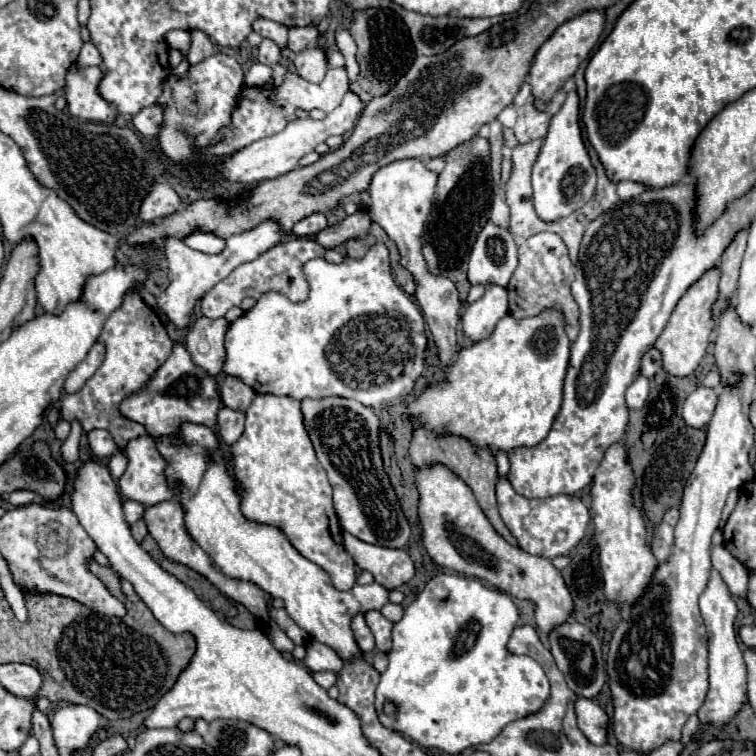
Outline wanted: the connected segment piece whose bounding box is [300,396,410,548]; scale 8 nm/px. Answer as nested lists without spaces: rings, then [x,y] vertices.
[[[338,396],[320,400],[308,398],[302,400],[300,408],[318,462],[326,470],[334,488],[334,508],[342,530],[368,544],[402,548],[410,538],[410,524],[400,508],[400,502],[382,464],[380,418],[372,408]]]

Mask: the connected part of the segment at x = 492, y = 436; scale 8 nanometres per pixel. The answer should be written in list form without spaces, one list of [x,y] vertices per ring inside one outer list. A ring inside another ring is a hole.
[[[544,308],[544,312],[540,312],[538,316],[520,318],[520,320],[516,320],[514,316],[506,314],[506,316],[496,324],[496,330],[494,330],[494,334],[492,334],[490,338],[480,340],[480,342],[476,342],[476,344],[472,344],[472,346],[468,346],[468,348],[462,348],[462,350],[458,352],[458,358],[452,362],[448,374],[438,382],[438,386],[430,386],[424,394],[420,394],[420,396],[408,406],[406,414],[418,418],[420,424],[424,424],[426,428],[430,428],[430,430],[434,430],[434,432],[438,432],[438,434],[464,436],[464,438],[468,438],[472,444],[476,444],[476,446],[488,446],[490,450],[504,450],[504,452],[508,452],[508,450],[518,448],[518,446],[536,446],[536,444],[540,444],[540,442],[548,436],[548,432],[550,432],[550,428],[552,428],[552,424],[554,424],[554,420],[556,420],[556,416],[558,416],[558,412],[560,412],[562,386],[564,386],[564,376],[566,376],[568,362],[570,362],[570,340],[568,340],[566,332],[564,332],[564,314],[562,314],[562,312],[556,312],[556,308]]]

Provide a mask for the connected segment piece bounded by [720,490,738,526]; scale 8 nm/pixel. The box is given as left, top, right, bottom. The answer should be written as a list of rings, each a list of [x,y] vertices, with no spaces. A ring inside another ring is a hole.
[[[732,490],[732,492],[728,494],[726,506],[724,506],[724,510],[722,510],[722,522],[720,522],[720,526],[724,526],[724,524],[726,524],[726,520],[728,520],[728,516],[732,514],[732,510],[734,510],[736,502],[738,502],[738,490]]]

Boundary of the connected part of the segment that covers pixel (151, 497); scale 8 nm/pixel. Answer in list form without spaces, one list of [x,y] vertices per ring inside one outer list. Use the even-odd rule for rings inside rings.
[[[144,434],[142,438],[136,438],[136,440],[130,440],[126,444],[126,448],[134,448],[134,452],[128,452],[128,468],[124,472],[124,476],[120,478],[118,486],[120,486],[120,494],[126,498],[126,500],[136,500],[136,502],[142,502],[144,506],[154,506],[158,502],[164,502],[164,500],[170,500],[170,498],[176,498],[180,494],[180,484],[174,484],[170,486],[164,470],[166,470],[166,460],[162,458],[162,454],[156,450],[156,442],[152,436]]]

